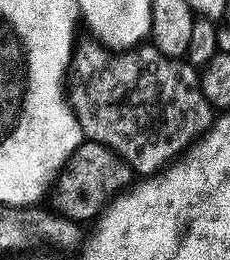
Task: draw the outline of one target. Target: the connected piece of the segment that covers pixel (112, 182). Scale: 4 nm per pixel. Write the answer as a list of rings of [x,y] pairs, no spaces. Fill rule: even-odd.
[[[83,140],[77,145],[65,165],[57,171],[51,182],[52,209],[63,218],[71,218],[78,224],[96,219],[115,195],[124,191],[131,182],[131,171],[114,150],[98,142]]]

